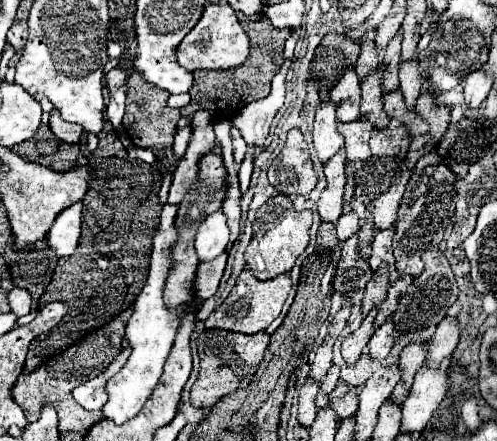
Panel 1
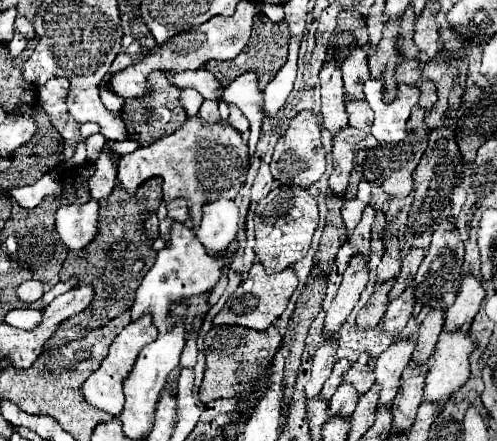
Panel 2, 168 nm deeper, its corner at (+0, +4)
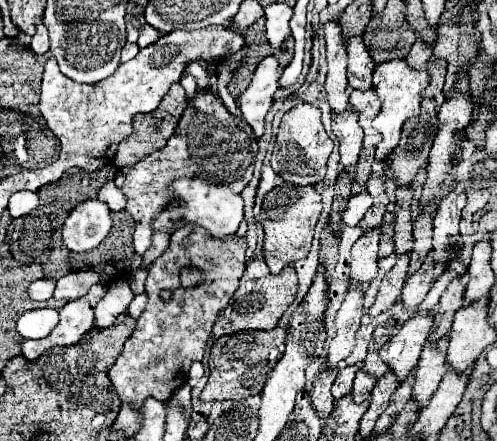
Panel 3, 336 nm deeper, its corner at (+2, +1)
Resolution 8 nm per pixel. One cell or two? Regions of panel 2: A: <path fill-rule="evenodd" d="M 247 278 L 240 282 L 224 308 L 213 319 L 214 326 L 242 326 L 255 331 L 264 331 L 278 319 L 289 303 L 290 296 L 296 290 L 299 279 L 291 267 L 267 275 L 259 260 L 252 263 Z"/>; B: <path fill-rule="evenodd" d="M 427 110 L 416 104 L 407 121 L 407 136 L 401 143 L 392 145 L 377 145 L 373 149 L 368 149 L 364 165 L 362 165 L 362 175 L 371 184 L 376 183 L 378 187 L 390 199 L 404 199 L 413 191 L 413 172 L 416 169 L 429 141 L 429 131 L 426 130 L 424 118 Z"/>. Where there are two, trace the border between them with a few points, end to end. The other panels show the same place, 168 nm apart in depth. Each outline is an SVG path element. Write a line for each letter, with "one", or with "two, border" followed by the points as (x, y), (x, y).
A: one
B: one

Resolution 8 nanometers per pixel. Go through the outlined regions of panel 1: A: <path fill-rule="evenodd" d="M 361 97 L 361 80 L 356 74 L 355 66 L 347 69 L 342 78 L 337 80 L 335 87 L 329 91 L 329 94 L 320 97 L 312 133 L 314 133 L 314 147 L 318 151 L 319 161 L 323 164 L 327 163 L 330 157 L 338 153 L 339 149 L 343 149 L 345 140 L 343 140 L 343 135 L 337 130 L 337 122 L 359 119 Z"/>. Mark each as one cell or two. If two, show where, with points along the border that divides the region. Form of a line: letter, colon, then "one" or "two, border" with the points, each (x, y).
A: two, border (329, 94), (328, 97), (334, 104), (337, 121)

